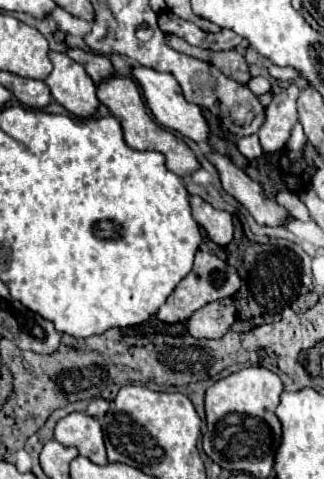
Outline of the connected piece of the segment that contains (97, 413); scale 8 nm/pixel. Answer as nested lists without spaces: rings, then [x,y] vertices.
[[[97,397],[97,399],[91,399],[91,403],[87,407],[87,413],[91,417],[97,417],[99,419],[99,417],[103,417],[107,413],[107,407],[109,407],[109,401],[103,399],[103,397]]]

